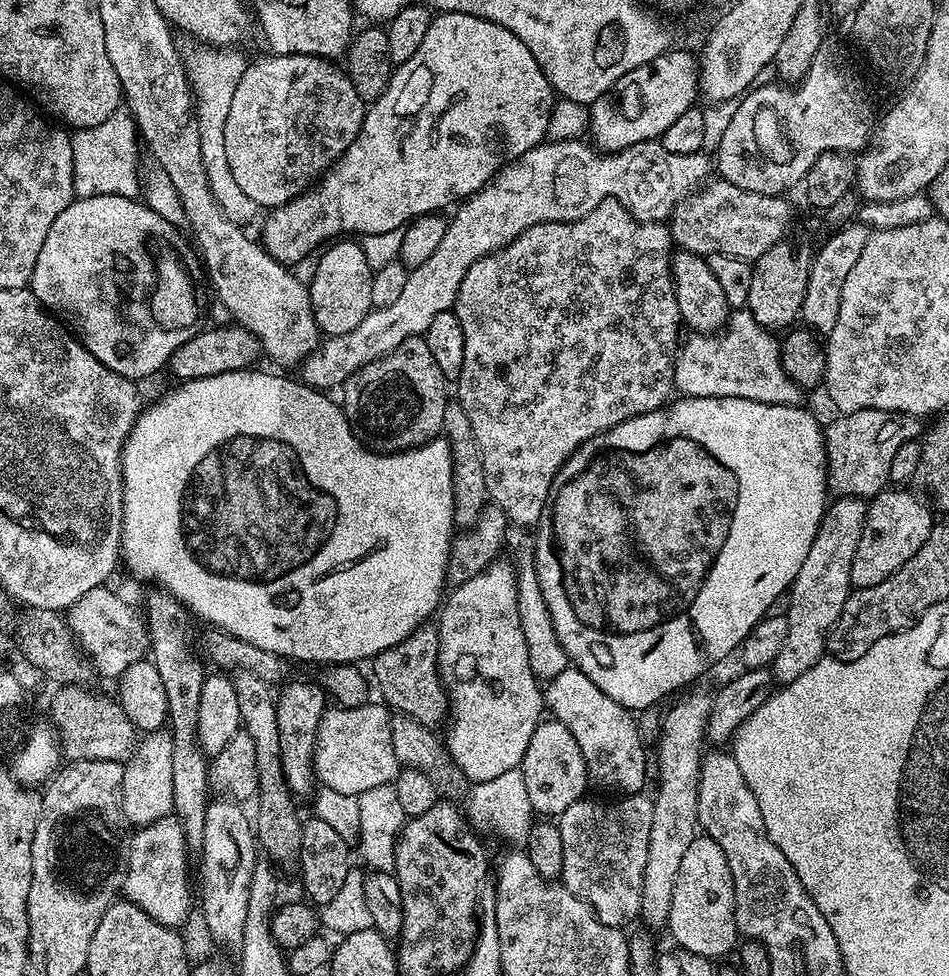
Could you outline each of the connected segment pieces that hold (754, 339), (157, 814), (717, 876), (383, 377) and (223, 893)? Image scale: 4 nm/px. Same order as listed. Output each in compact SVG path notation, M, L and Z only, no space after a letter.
M746 310L729 315L728 323L715 334L692 334L679 345L672 383L681 397L721 396L746 398L763 404L801 403L802 389L787 375L781 360L781 341L764 329Z
M161 730L147 733L137 743L136 751L123 765L120 786L120 809L123 819L132 826L143 826L158 822L158 818L173 815L174 778L170 771L170 754L172 753L171 731Z
M706 834L697 835L682 857L678 882L674 882L674 902L670 902L667 931L672 932L683 951L709 958L724 956L732 947L731 952L737 947L734 878L730 874L730 862L719 842Z
M423 335L411 336L387 356L362 366L342 385L344 417L352 423L352 431L359 436L360 443L373 452L387 454L418 448L441 435L443 411L450 401L449 389L447 392L444 387L446 381L442 370L434 366L434 357L430 354L430 346L426 346Z
M216 798L209 803L208 809L206 810L206 831L202 838L202 846L204 847L198 854L198 860L200 860L200 892L198 888L198 896L204 899L204 924L208 927L208 936L216 944L229 944L232 950L239 949L240 945L244 943L244 926L246 924L246 902L249 901L250 882L252 881L252 874L254 866L258 859L258 845L256 843L256 834L254 831L253 821L240 808L241 805L232 798Z

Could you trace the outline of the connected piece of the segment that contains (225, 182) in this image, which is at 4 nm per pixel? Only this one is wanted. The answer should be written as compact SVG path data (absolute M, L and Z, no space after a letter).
M200 46L197 52L186 56L186 75L190 81L190 87L194 93L194 104L198 109L198 123L200 126L200 145L204 154L204 165L210 182L210 191L216 196L216 203L221 210L229 216L235 224L248 226L248 223L258 215L258 209L246 193L238 187L234 174L230 171L230 162L226 162L226 113L230 111L230 101L234 98L234 86L238 86L238 78L246 67L246 59L236 52L232 46Z

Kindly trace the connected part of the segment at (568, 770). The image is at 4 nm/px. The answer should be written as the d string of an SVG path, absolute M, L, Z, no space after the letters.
M555 718L545 719L536 725L526 746L522 771L530 806L544 818L558 818L567 808L574 806L574 802L585 799L587 792L584 791L590 785L587 764L582 750L578 748L578 742L574 740L571 730Z

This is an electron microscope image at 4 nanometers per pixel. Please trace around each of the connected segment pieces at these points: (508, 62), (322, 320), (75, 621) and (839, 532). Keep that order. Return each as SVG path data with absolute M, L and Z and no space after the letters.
M461 12L439 13L433 19L430 30L426 30L426 38L422 38L422 46L418 46L418 50L414 50L414 58L410 58L404 64L399 65L393 71L392 83L384 91L382 98L373 100L367 105L360 132L354 138L354 142L350 142L348 149L336 159L335 164L327 172L319 177L318 182L313 183L311 187L295 196L290 202L271 209L265 215L268 217L264 220L264 240L262 239L264 251L269 252L279 264L296 266L292 264L306 259L312 251L315 253L321 246L327 245L345 234L358 232L357 234L361 237L383 234L395 228L405 227L415 217L439 213L444 210L440 208L446 207L447 204L453 203L452 205L455 205L457 202L473 196L500 171L506 160L504 152L513 152L511 155L519 158L525 152L545 143L553 103L554 93L546 74L542 74L538 62L534 62L534 54L530 54L527 46L513 32L494 22L470 14L462 14Z
M340 238L329 243L319 256L320 261L310 279L316 326L325 337L350 334L350 330L354 330L354 326L358 326L358 322L362 322L362 318L366 318L373 309L370 298L373 270L367 264L361 245L352 238Z
M101 586L90 590L90 594L82 594L82 598L78 598L75 606L67 609L66 619L68 625L72 627L72 634L79 644L81 652L88 657L93 669L99 675L101 672L104 676L118 678L127 668L134 666L134 662L145 659L150 645L148 643L148 629L141 613L137 609L135 612L118 593L111 592L110 589L111 587Z
M841 496L833 501L824 509L810 554L806 554L806 562L802 562L802 570L798 570L786 596L789 600L786 642L770 666L775 683L780 686L794 683L810 670L810 666L825 659L828 632L838 614L842 614L849 592L853 591L850 566L854 566L854 550L858 550L858 538L862 538L868 506L863 499L854 496Z

